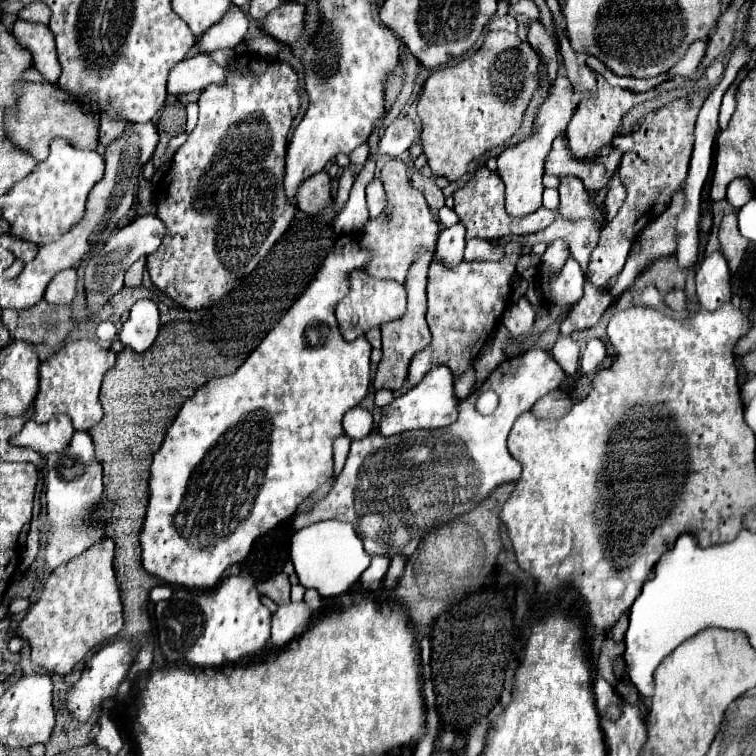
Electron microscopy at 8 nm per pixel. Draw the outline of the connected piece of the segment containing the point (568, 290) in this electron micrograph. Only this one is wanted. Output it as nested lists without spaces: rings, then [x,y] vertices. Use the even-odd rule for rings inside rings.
[[[569,258],[565,262],[561,274],[553,276],[553,280],[551,280],[553,302],[559,306],[577,304],[577,300],[581,300],[581,296],[583,296],[583,284],[585,284],[585,276],[583,276],[579,262],[575,258]]]

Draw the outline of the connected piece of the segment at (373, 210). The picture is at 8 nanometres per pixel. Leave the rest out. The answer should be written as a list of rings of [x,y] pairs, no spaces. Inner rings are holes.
[[[373,178],[371,184],[367,186],[367,206],[373,218],[377,218],[377,214],[381,214],[381,210],[385,208],[385,192],[377,178]]]

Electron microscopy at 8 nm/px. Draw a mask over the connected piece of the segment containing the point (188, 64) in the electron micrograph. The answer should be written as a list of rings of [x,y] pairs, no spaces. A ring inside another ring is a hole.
[[[195,54],[169,72],[167,90],[171,94],[189,94],[193,90],[205,90],[209,84],[225,84],[225,80],[227,68],[215,64],[209,54]]]

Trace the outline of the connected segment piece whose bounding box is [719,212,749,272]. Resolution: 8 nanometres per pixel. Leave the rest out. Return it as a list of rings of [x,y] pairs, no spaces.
[[[731,212],[723,218],[721,228],[719,228],[719,242],[721,242],[721,252],[725,254],[731,272],[735,272],[741,258],[743,258],[743,252],[749,244],[749,240],[745,236],[741,236],[741,232],[737,228],[737,214],[735,212]]]

